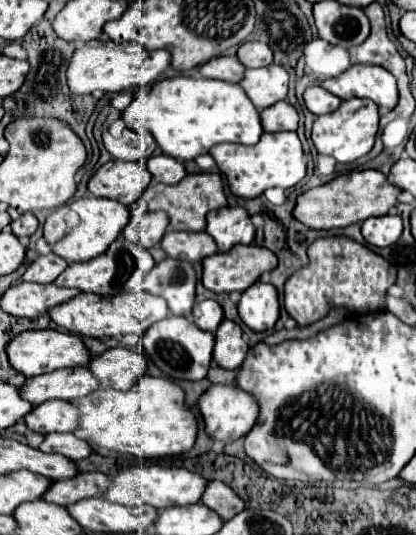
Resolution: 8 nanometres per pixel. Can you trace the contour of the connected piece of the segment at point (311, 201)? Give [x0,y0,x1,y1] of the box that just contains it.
[294,170,400,230]

